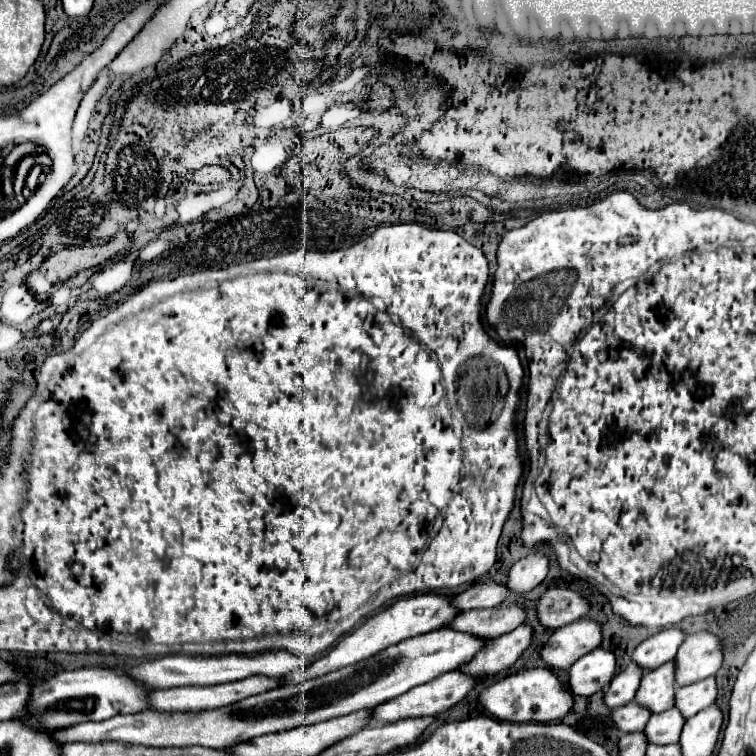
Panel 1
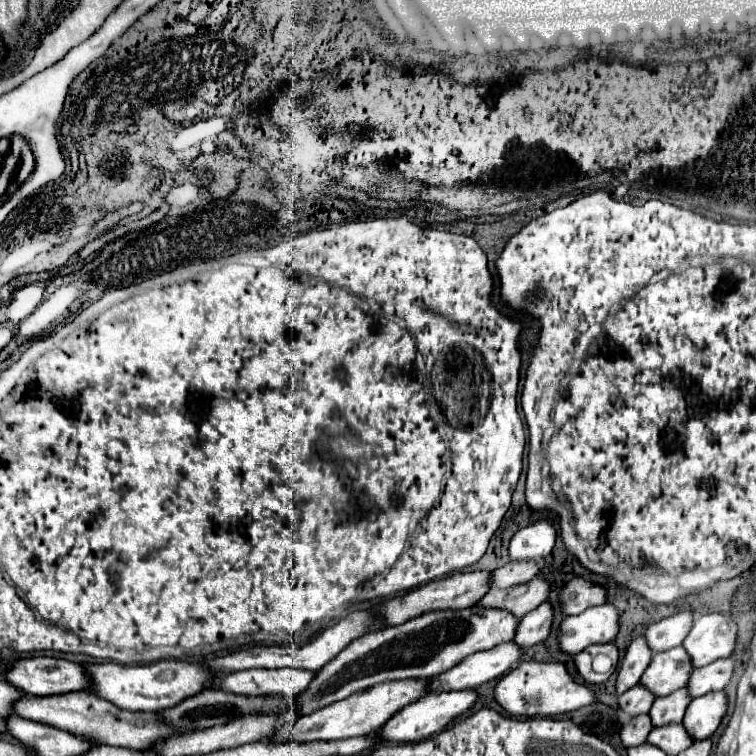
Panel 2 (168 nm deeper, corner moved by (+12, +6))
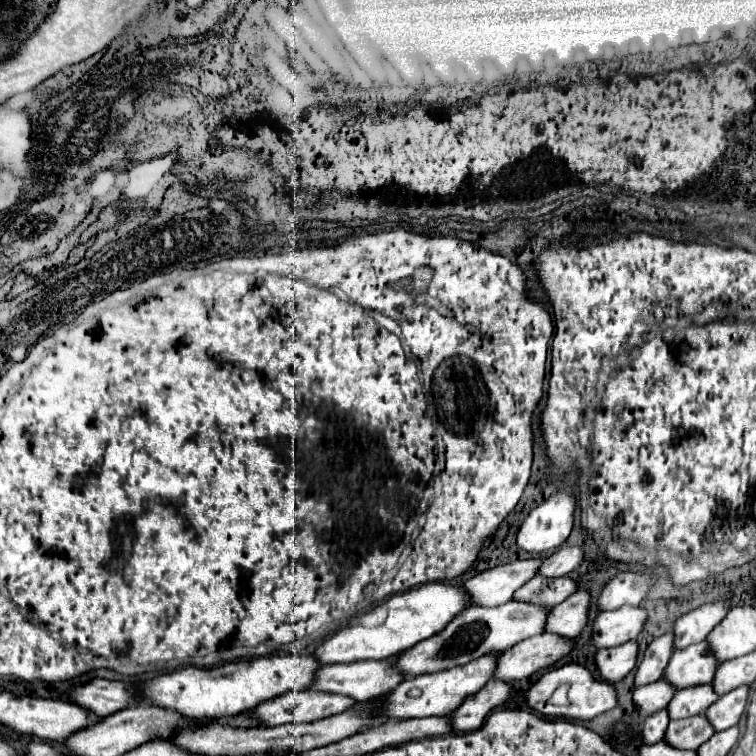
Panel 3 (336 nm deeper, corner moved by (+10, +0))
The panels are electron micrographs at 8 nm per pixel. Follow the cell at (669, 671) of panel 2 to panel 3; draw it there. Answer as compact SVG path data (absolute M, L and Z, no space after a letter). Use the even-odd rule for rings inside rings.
M702 642L682 652L674 652L664 670L664 680L676 690L710 684L714 668L716 660L710 660L710 652L706 652L706 642Z

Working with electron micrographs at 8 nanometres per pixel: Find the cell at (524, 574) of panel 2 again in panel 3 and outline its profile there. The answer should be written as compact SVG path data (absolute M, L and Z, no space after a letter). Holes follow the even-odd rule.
M562 546L558 552L546 556L538 568L538 576L546 578L556 578L556 576L566 576L574 568L578 568L584 560L584 550L578 546Z

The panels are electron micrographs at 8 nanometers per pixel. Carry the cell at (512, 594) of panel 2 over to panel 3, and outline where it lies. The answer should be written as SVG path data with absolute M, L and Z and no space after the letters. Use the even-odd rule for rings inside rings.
M534 576L514 592L512 600L536 604L542 608L554 608L556 604L566 600L572 592L576 592L576 582L570 580L568 576L560 576L560 578Z

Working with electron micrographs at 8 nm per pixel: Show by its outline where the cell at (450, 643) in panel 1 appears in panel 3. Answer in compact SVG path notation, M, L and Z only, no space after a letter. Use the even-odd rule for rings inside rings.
M506 602L502 606L484 608L484 606L472 606L462 612L458 612L442 632L414 644L412 648L392 656L392 668L398 670L404 678L414 678L420 674L450 670L454 666L464 666L472 660L478 660L484 654L490 652L504 652L506 648L512 648L514 644L542 634L542 628L546 624L548 610L532 604L522 602Z

